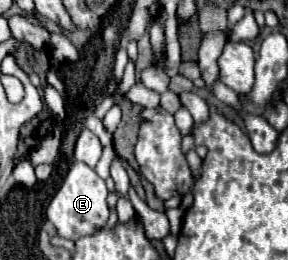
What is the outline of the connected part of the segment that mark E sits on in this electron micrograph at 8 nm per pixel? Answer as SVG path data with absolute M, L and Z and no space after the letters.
M74 162L60 186L60 190L56 192L56 196L52 198L46 216L48 220L54 224L56 234L68 240L80 240L82 236L92 236L94 232L102 230L108 222L108 204L106 204L106 184L104 180L86 164L82 162Z

